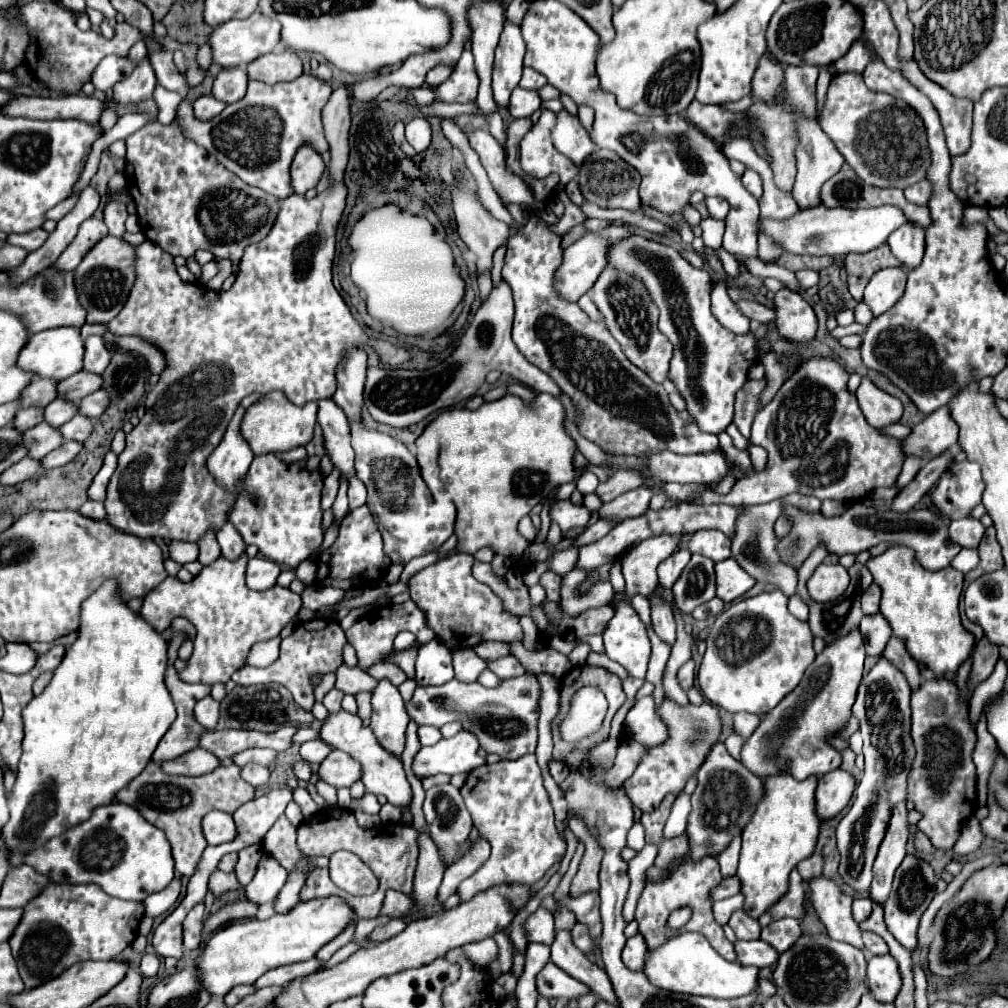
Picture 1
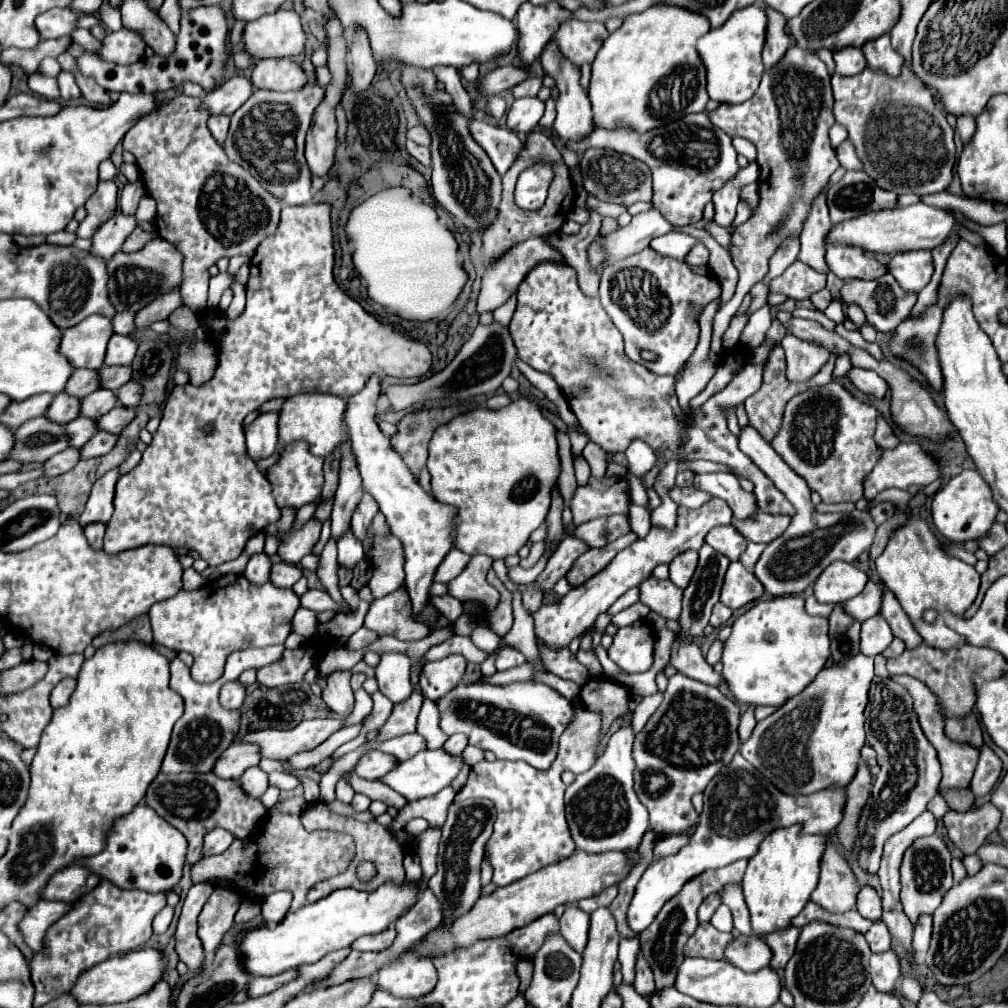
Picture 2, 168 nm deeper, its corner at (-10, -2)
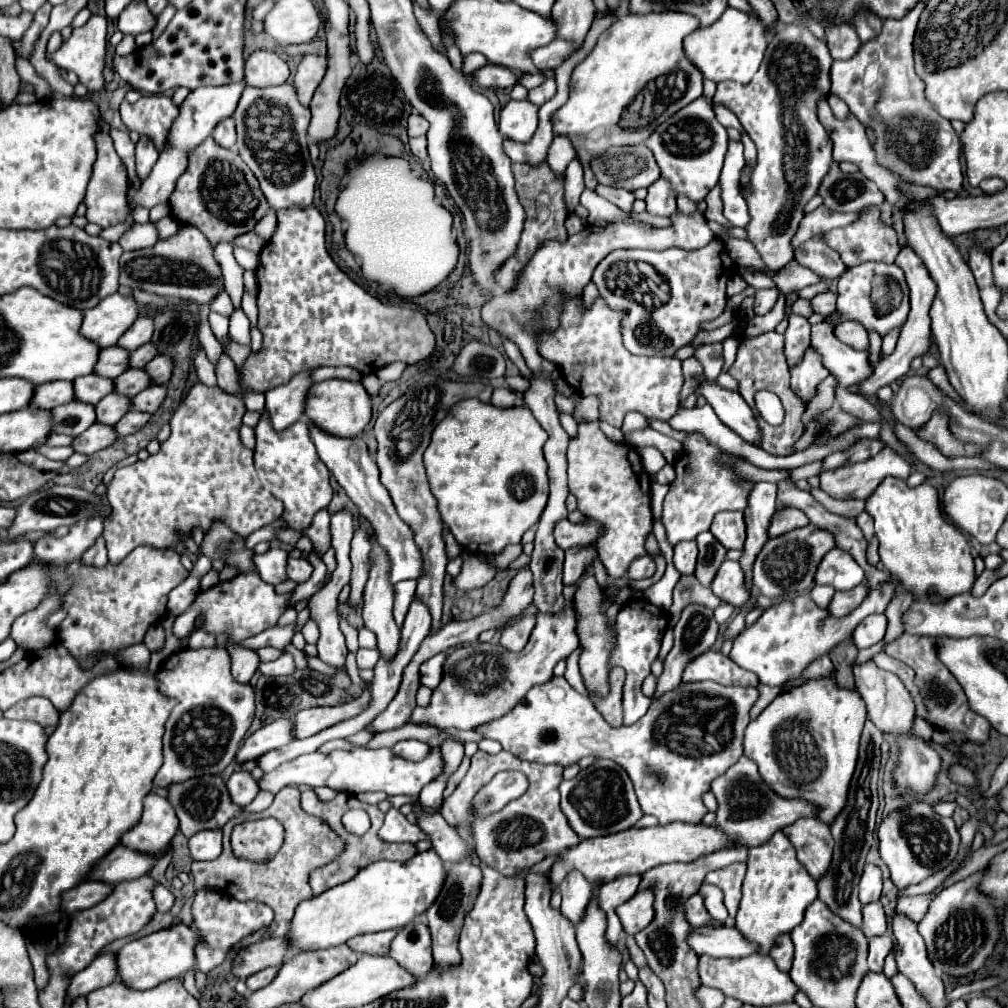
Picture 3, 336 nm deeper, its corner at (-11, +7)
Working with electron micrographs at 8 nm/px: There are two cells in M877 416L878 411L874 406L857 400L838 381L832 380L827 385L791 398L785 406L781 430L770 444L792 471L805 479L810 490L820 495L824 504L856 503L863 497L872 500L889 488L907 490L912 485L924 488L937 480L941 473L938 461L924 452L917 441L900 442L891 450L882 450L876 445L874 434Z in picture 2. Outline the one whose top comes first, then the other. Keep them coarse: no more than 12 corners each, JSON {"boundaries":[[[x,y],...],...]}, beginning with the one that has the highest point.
{"boundaries":[[[838,381],[785,406],[770,444],[824,504],[856,503],[878,411]],[[920,443],[884,450],[863,482],[864,498],[926,487],[938,461]]]}

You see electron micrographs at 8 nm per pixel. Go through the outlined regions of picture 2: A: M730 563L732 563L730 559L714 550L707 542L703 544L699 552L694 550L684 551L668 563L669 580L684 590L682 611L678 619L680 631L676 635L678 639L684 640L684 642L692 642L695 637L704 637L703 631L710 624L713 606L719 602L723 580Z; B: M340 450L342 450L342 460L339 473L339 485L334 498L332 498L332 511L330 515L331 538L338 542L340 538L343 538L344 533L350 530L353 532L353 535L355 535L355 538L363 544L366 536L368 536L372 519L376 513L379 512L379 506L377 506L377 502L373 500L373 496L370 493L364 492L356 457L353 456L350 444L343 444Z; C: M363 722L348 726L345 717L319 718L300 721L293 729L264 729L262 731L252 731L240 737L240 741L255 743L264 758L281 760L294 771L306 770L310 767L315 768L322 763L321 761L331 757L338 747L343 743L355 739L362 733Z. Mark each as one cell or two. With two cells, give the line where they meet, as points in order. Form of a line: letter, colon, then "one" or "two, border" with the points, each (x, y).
A: two, border (698, 552), (696, 566), (685, 589)
B: two, border (364, 492), (349, 519), (350, 529)
C: two, border (347, 725), (334, 731), (311, 749), (301, 750), (292, 754), (284, 762)

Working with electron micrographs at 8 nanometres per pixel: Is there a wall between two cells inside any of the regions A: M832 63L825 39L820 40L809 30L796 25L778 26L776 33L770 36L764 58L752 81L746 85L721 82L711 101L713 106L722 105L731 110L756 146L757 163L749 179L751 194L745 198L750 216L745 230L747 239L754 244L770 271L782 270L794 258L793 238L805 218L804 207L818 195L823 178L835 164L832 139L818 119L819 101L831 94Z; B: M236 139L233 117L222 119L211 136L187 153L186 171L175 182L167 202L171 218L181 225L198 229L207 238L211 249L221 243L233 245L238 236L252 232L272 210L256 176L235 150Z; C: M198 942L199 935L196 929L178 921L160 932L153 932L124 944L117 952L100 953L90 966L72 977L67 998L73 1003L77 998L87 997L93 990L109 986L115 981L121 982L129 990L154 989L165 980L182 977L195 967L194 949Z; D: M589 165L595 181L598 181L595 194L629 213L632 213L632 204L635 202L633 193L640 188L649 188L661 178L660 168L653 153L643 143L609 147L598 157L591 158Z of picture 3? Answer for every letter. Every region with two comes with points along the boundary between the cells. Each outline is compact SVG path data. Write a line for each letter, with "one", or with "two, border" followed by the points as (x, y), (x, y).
A: one
B: two, border (211, 135), (220, 145), (234, 150)
C: two, border (115, 952), (114, 968), (117, 980)
D: two, border (598, 184), (619, 186), (628, 189), (632, 193)

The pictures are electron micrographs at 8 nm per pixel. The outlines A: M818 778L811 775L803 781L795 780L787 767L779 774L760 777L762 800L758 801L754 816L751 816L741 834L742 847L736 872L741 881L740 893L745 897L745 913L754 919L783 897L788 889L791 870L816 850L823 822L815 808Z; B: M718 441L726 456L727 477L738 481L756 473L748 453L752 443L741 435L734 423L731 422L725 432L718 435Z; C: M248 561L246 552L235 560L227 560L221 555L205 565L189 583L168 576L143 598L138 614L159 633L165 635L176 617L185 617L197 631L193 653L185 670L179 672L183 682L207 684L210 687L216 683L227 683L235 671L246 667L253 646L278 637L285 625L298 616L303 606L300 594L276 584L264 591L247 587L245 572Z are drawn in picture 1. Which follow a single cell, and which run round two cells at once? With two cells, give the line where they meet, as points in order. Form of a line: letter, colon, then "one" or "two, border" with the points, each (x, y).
A: one
B: two, border (726, 431), (731, 442), (737, 448), (747, 450)
C: one

